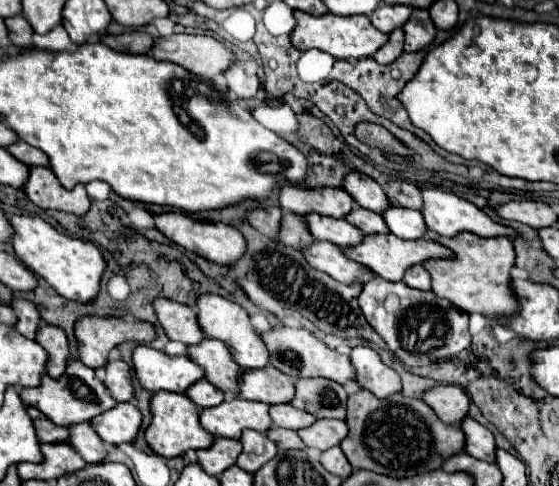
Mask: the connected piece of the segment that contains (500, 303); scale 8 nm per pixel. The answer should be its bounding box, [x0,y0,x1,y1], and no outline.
[423,231,517,325]

